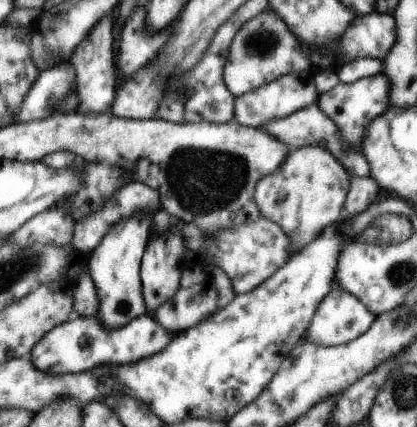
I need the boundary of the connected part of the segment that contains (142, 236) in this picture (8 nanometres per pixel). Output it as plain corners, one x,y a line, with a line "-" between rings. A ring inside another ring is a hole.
142,213
137,214
140,217
133,216
124,220
124,223
118,223
100,243
100,247
97,247
90,255
87,256
88,267
91,274
91,278
96,285
96,291
98,291
98,297
100,297
100,311
98,311
98,319
104,323
106,329
118,329
118,327
124,327
128,325
130,321
134,321
136,317
143,317
146,313
144,309
144,301
142,299
142,285
140,285
140,259
146,251
146,243
148,243
148,225
151,229
151,219
153,215
144,216

